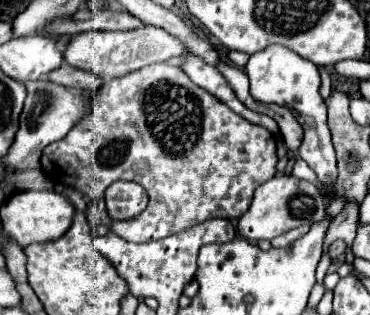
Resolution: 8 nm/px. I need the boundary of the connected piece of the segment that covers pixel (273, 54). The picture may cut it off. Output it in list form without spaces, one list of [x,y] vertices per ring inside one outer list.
[[[272,45],[266,47],[264,51],[258,51],[256,55],[250,55],[248,63],[244,65],[244,71],[250,79],[250,93],[254,99],[262,103],[276,103],[288,107],[304,127],[304,141],[302,147],[298,149],[298,155],[308,163],[308,167],[316,171],[324,201],[330,203],[338,169],[336,169],[336,155],[334,155],[330,131],[326,125],[326,105],[318,93],[320,87],[318,67],[312,65],[308,59],[300,59],[300,55],[292,53],[286,47]]]

